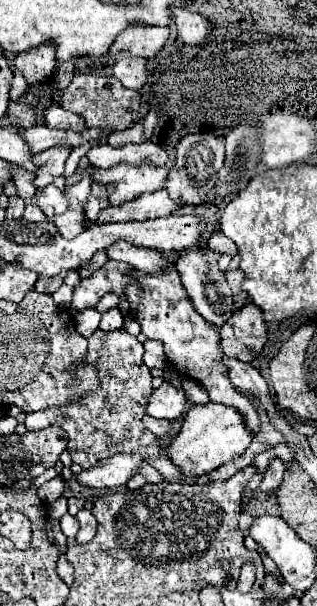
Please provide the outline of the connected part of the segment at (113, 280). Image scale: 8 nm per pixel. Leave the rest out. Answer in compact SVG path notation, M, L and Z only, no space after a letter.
M108 261L96 273L82 279L78 287L74 287L72 307L76 311L82 311L86 307L96 307L98 301L102 299L102 295L110 293L110 291L116 295L122 295L122 293L128 295L130 309L132 309L136 321L140 323L142 333L148 339L156 339L156 341L164 343L164 351L166 351L168 361L178 369L178 373L182 377L196 379L208 391L208 397L212 403L236 407L244 415L248 429L252 429L252 433L260 431L260 421L258 421L254 407L250 405L250 401L246 397L236 393L234 385L228 379L226 367L220 363L220 357L222 357L220 355L222 353L220 335L194 309L186 289L180 283L180 275L176 271L172 271L170 275L160 273L156 277L146 277L144 273L132 269L130 265L124 265L120 261Z

